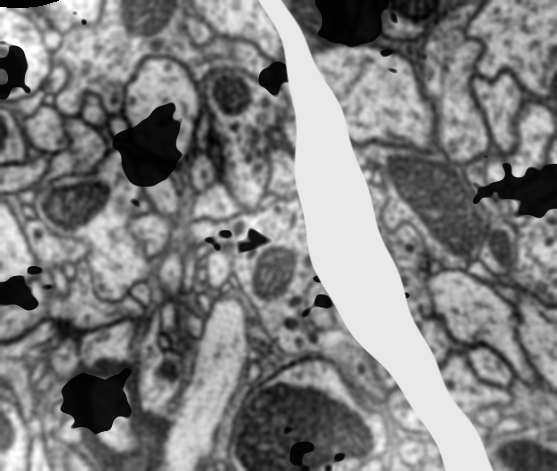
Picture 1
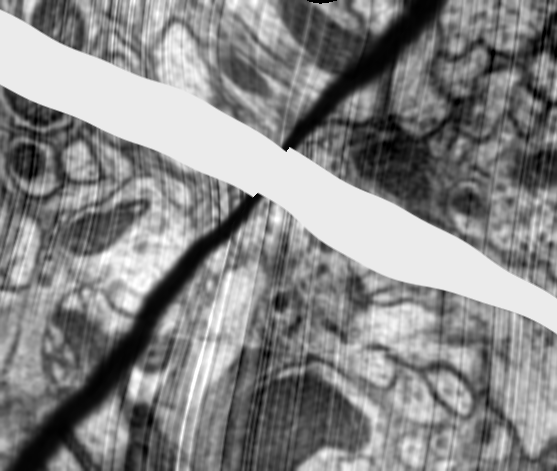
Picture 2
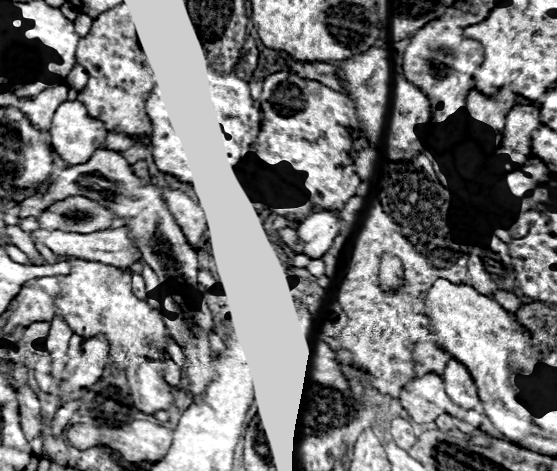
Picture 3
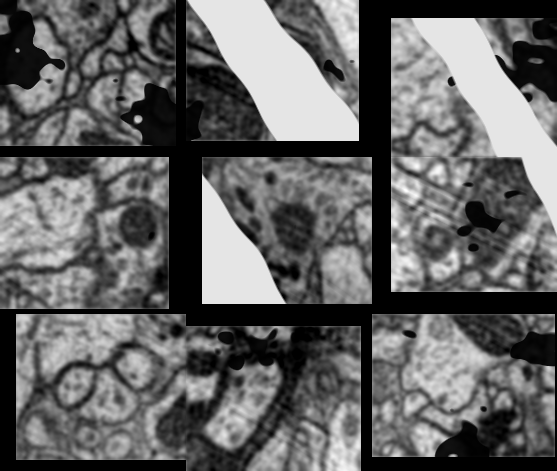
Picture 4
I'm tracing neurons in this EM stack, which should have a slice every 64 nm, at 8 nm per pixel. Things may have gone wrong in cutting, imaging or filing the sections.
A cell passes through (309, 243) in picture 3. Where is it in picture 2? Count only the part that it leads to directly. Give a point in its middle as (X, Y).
(215, 259)

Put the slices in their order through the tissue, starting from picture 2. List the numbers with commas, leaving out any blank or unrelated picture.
2, 4, 1, 3

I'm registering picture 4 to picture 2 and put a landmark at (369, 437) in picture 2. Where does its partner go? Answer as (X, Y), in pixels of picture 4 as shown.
(155, 434)

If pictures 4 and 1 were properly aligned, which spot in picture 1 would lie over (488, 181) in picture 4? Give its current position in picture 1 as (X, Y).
(450, 186)

